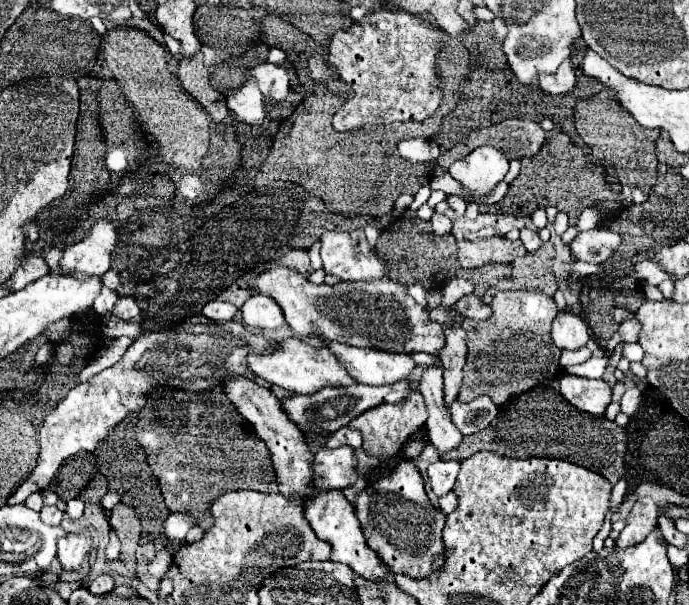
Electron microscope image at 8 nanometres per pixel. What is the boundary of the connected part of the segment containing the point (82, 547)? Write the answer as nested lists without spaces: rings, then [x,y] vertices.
[[[70,534],[68,538],[58,540],[58,562],[62,570],[76,572],[82,566],[90,548],[92,540],[86,534]]]

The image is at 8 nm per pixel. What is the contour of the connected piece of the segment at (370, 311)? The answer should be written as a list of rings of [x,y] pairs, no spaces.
[[[276,266],[270,268],[266,272],[260,272],[256,276],[252,276],[248,280],[248,288],[252,292],[260,292],[266,296],[272,296],[284,316],[286,322],[290,324],[290,328],[294,330],[296,336],[312,336],[312,322],[316,322],[320,336],[326,336],[328,340],[338,340],[338,342],[346,342],[352,346],[360,346],[360,348],[378,348],[378,350],[386,350],[386,352],[428,352],[428,354],[438,354],[438,350],[444,346],[444,332],[440,328],[440,324],[432,322],[426,308],[418,306],[406,292],[406,288],[398,282],[392,280],[376,280],[376,282],[338,282],[334,286],[328,284],[312,284],[306,280],[306,276],[302,276],[296,270],[290,270],[286,266]]]

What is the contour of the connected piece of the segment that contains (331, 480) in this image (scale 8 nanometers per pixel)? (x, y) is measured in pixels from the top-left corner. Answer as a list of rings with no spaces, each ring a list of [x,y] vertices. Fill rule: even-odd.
[[[322,446],[314,454],[312,470],[316,488],[332,490],[332,488],[346,488],[356,480],[356,458],[352,448],[328,448]]]

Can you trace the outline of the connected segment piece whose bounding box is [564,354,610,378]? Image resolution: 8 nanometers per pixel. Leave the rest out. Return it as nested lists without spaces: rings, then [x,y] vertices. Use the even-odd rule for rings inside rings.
[[[604,354],[600,358],[590,358],[588,362],[582,362],[582,364],[576,364],[576,366],[566,366],[564,372],[586,376],[586,378],[602,378],[602,374],[608,366],[608,360],[610,360],[610,354]]]

